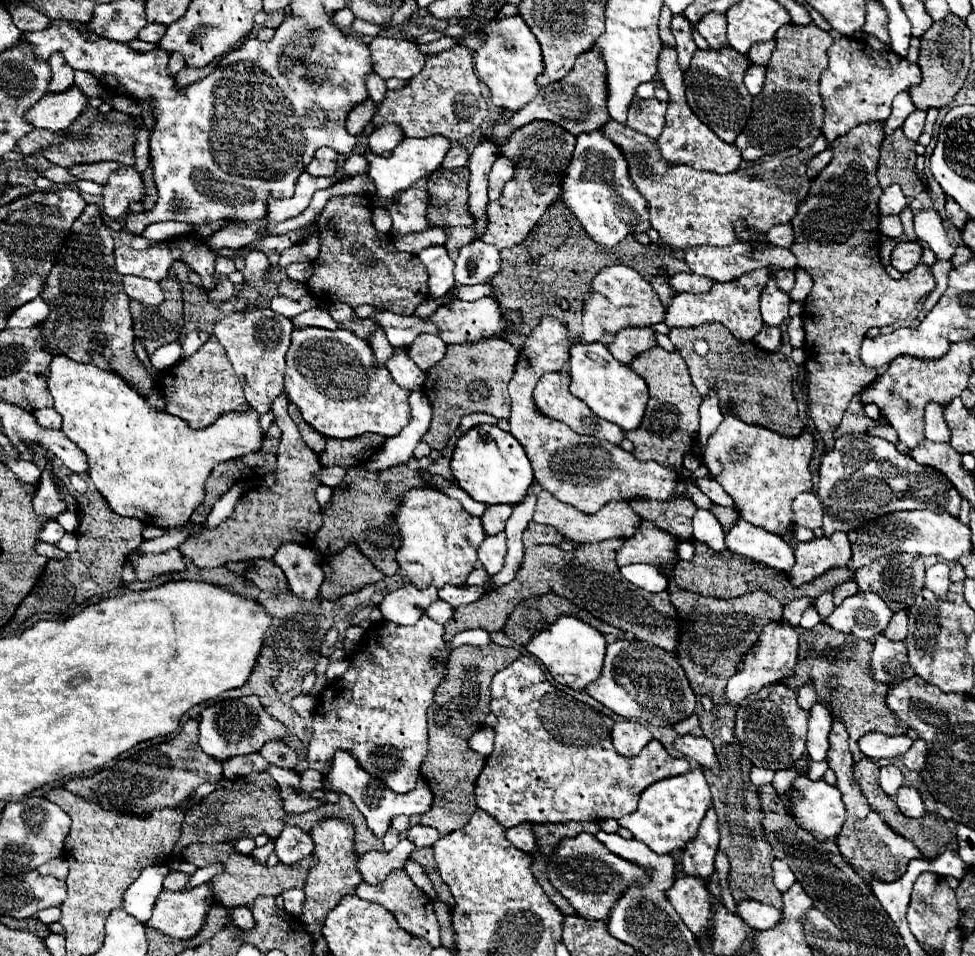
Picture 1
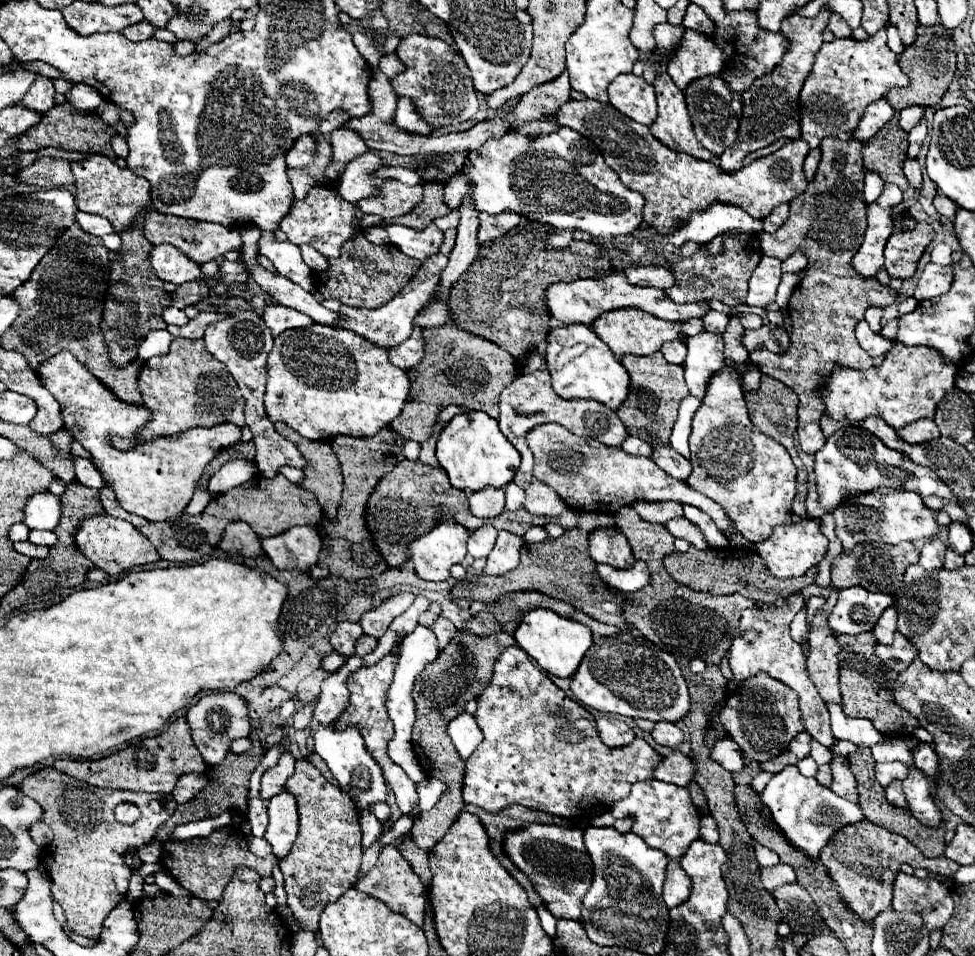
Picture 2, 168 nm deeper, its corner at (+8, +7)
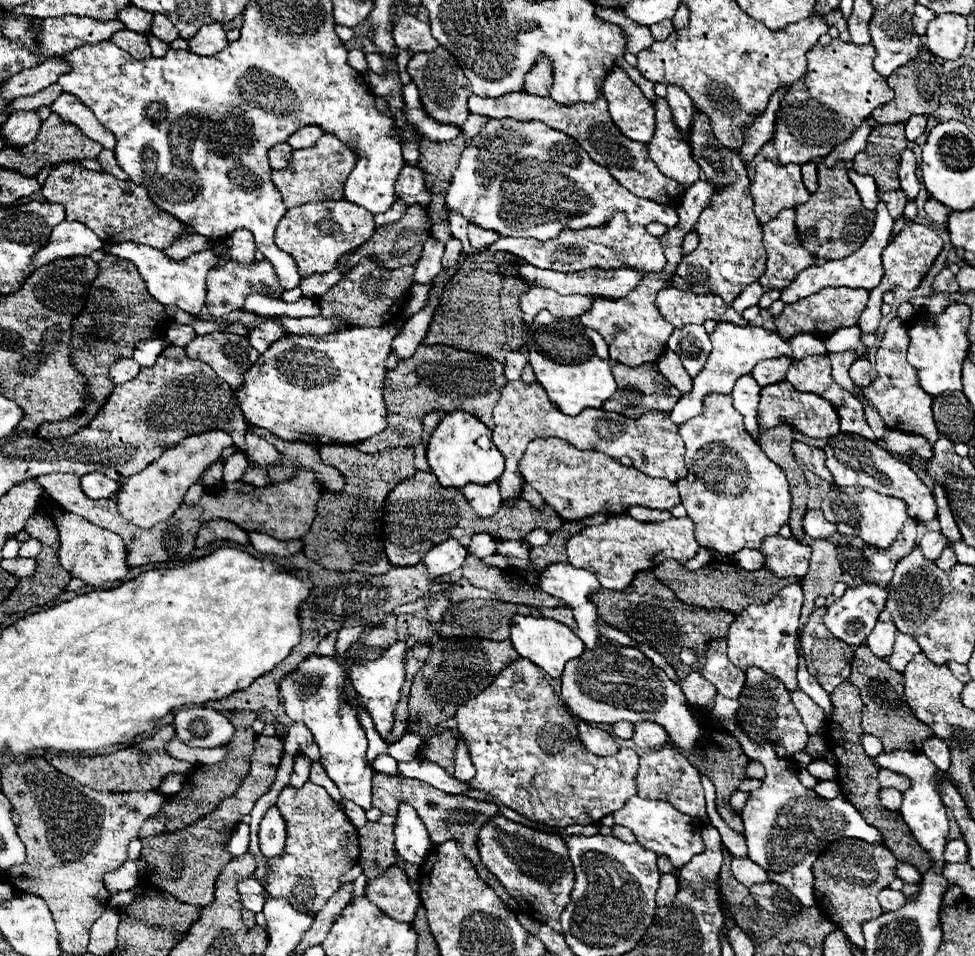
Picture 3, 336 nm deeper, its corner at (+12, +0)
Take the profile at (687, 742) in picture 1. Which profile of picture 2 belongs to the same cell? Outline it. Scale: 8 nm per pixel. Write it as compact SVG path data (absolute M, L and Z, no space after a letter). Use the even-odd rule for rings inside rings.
M661 721L661 723L655 725L651 735L659 745L667 745L667 747L673 747L673 749L683 743L683 731L675 723Z

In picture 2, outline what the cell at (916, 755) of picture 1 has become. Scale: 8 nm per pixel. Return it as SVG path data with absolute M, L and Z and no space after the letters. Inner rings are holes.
M919 743L911 753L913 753L913 765L915 765L915 769L923 771L929 777L937 775L937 755L933 753L931 745Z

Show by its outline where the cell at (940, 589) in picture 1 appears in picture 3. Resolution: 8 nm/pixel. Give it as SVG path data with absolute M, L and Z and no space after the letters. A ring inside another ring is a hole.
M927 530L925 536L919 542L919 546L923 548L923 556L929 558L929 560L935 560L943 552L943 548L947 544L949 542L947 542L947 538L941 532L931 532L931 530Z

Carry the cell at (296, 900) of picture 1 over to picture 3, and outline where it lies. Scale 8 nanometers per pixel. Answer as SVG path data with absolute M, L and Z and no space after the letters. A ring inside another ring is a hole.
M247 878L247 880L241 880L241 882L237 884L237 892L239 892L239 894L263 894L265 890L263 890L263 886L259 884L259 880Z

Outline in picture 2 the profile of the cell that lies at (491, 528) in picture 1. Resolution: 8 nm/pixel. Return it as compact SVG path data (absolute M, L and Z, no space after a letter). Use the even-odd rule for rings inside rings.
M481 489L469 495L471 513L481 519L493 519L505 509L503 489Z

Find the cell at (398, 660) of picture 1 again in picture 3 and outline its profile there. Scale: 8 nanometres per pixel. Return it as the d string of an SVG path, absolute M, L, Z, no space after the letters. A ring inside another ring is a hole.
M407 804L399 806L399 816L395 824L395 850L405 862L413 866L421 866L431 850L425 824L421 824L417 812Z

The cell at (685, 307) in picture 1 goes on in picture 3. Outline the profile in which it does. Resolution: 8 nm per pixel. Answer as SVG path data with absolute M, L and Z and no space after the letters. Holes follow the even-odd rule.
M695 112L695 122L691 128L691 150L695 162L705 172L715 192L707 208L701 212L695 228L695 232L699 234L699 246L691 254L683 256L671 286L695 294L713 292L727 304L731 304L747 284L753 284L765 274L767 262L767 254L763 248L763 230L757 216L753 214L753 200L749 192L751 182L747 178L743 160L739 156L723 152L717 140L709 136L709 126L705 124L705 116L701 116L701 112Z

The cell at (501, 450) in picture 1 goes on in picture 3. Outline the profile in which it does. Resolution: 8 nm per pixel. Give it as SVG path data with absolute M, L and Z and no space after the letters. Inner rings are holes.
M455 410L455 412L447 412L439 426L435 428L435 432L431 434L431 440L427 444L427 460L429 460L429 468L431 472L439 478L441 486L453 486L453 488L463 488L469 482L475 484L491 484L495 480L499 480L501 472L503 472L503 456L501 452L489 444L487 448L479 446L479 440L487 436L491 438L491 430L477 420L475 416Z

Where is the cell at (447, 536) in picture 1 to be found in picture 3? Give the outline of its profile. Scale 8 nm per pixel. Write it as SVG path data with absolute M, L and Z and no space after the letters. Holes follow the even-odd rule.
M453 538L433 546L427 556L425 556L425 564L429 568L429 574L433 578L439 578L439 576L445 576L445 574L451 574L453 570L461 568L463 560L467 558L467 550Z

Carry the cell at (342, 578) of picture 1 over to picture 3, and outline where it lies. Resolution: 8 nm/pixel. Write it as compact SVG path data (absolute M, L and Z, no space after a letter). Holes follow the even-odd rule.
M327 444L321 446L321 462L337 468L345 478L345 486L339 494L323 490L313 526L303 536L303 552L329 570L353 570L369 576L385 574L391 568L391 564L387 560L385 546L377 532L381 528L385 498L399 482L415 474L413 448L387 448L377 454L363 454L355 452L353 446Z

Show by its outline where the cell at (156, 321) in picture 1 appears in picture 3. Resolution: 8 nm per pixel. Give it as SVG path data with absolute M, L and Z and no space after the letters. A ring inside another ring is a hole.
M107 254L99 264L99 272L97 272L97 278L93 280L85 310L81 312L81 316L75 318L75 326L79 328L79 334L81 334L81 328L97 328L97 332L101 332L101 340L97 340L97 344L81 344L81 338L71 340L71 354L69 354L73 360L73 366L83 374L85 382L87 382L85 394L89 396L91 404L87 404L79 414L75 414L71 418L65 418L61 422L41 424L37 434L41 434L43 438L65 436L65 434L69 436L69 434L77 432L77 428L83 428L109 398L113 382L109 380L107 370L117 360L131 358L135 344L139 340L165 336L167 324L169 324L169 316L165 312L165 306L147 294L145 282L139 276L137 266L131 260L123 260L119 256Z

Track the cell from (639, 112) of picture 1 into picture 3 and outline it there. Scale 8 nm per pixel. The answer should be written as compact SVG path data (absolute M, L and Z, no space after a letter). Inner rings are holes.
M613 68L603 84L603 96L609 102L609 114L615 126L629 140L649 144L655 132L655 108L645 100L643 92L621 72Z

